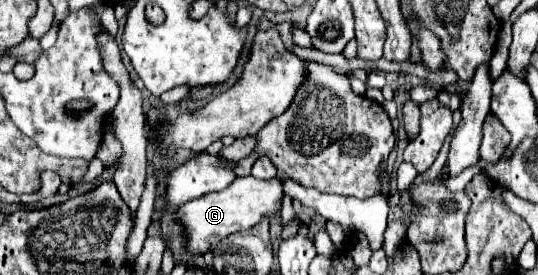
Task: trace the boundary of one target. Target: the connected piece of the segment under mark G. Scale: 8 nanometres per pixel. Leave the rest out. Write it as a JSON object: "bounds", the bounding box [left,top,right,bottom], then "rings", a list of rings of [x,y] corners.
{"bounds":[178,176,286,254],"rings":[[[244,176],[244,178],[234,180],[226,190],[204,194],[196,200],[186,202],[178,210],[178,218],[188,230],[188,248],[198,254],[210,252],[228,234],[248,230],[264,218],[268,218],[268,220],[274,218],[282,208],[284,196],[286,196],[286,192],[284,192],[282,178],[276,176],[274,180],[258,180],[254,176]]]}

